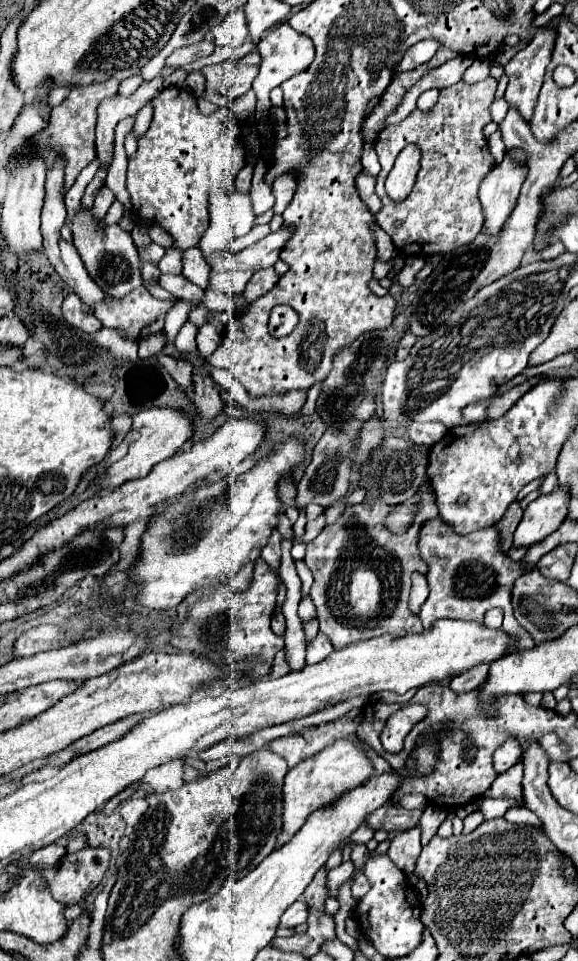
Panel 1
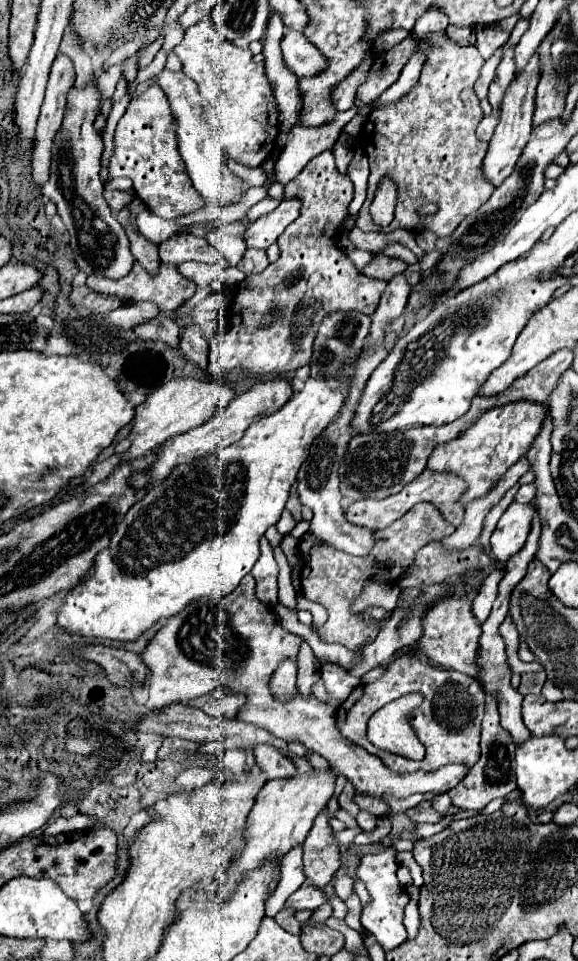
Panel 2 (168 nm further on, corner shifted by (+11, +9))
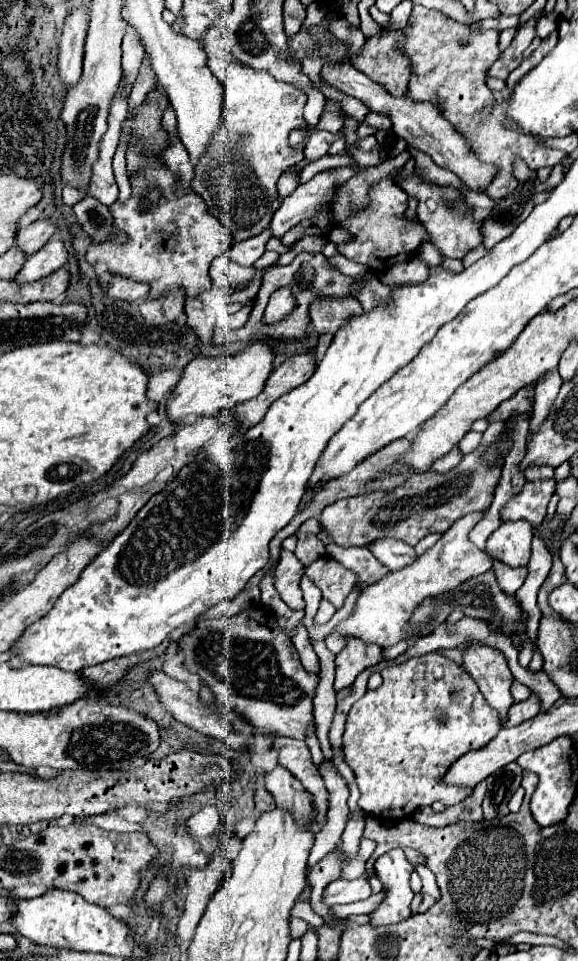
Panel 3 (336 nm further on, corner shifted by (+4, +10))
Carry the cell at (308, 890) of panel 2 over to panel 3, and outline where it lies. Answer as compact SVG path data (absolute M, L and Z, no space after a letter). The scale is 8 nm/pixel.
M337 879L329 883L323 891L323 903L335 905L335 903L353 903L359 899L367 899L371 895L371 887L365 879L355 879L355 881L343 881Z

